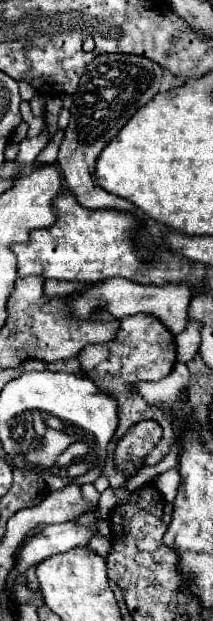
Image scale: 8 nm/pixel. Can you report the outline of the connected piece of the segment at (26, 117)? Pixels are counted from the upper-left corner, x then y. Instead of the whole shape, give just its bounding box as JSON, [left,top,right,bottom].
[20,101,44,137]

